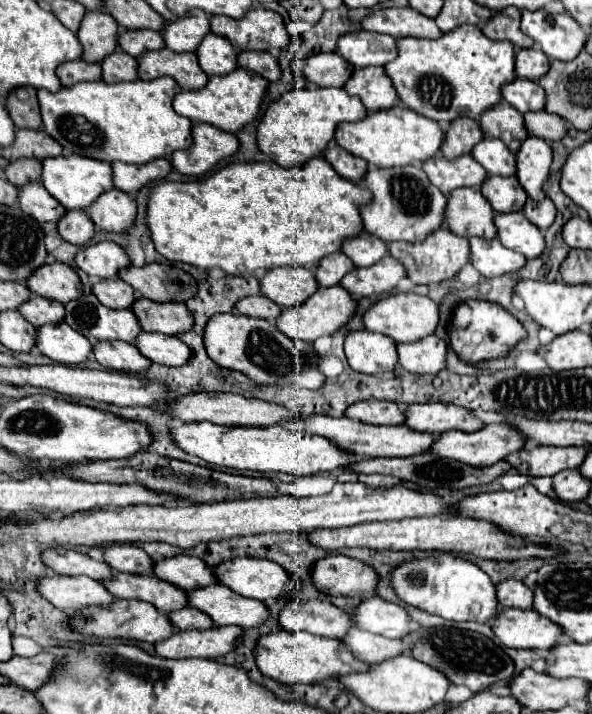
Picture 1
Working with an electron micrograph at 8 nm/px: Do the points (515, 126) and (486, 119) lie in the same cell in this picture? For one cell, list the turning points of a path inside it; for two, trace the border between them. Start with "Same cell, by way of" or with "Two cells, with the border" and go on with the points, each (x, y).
Same cell, by way of (505, 120)

